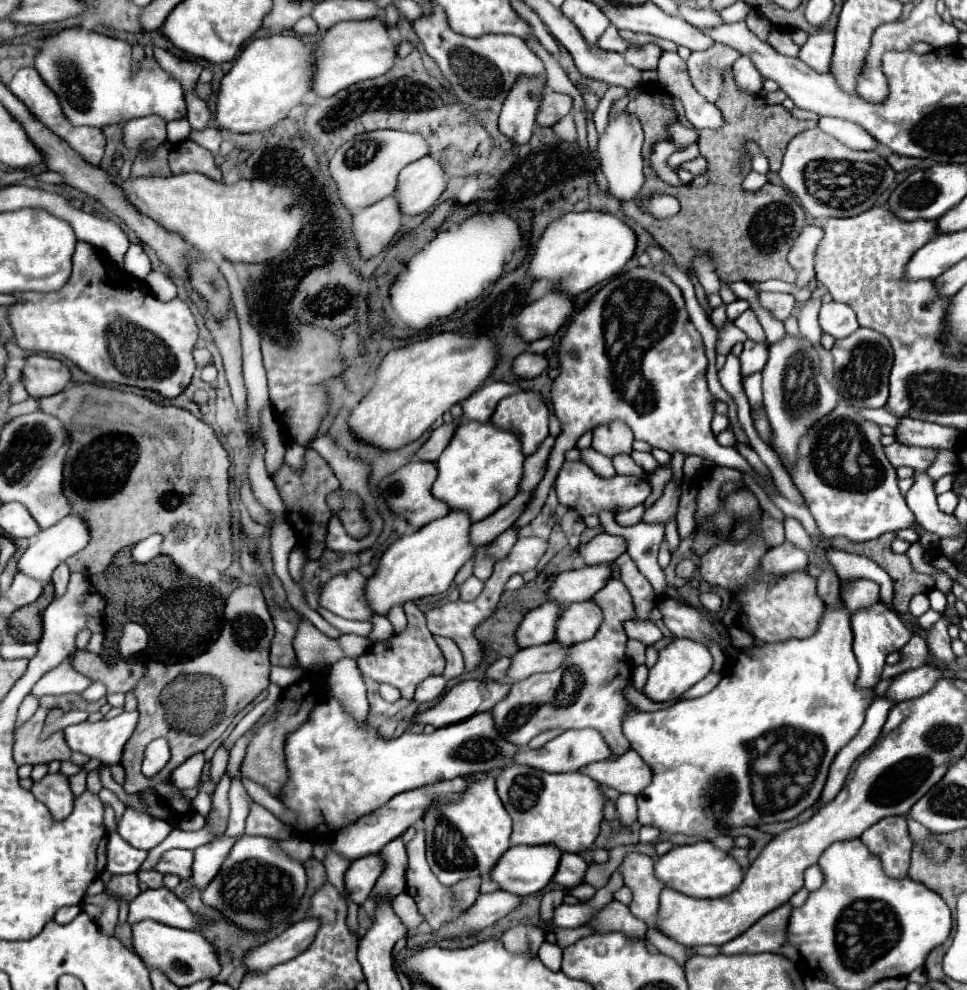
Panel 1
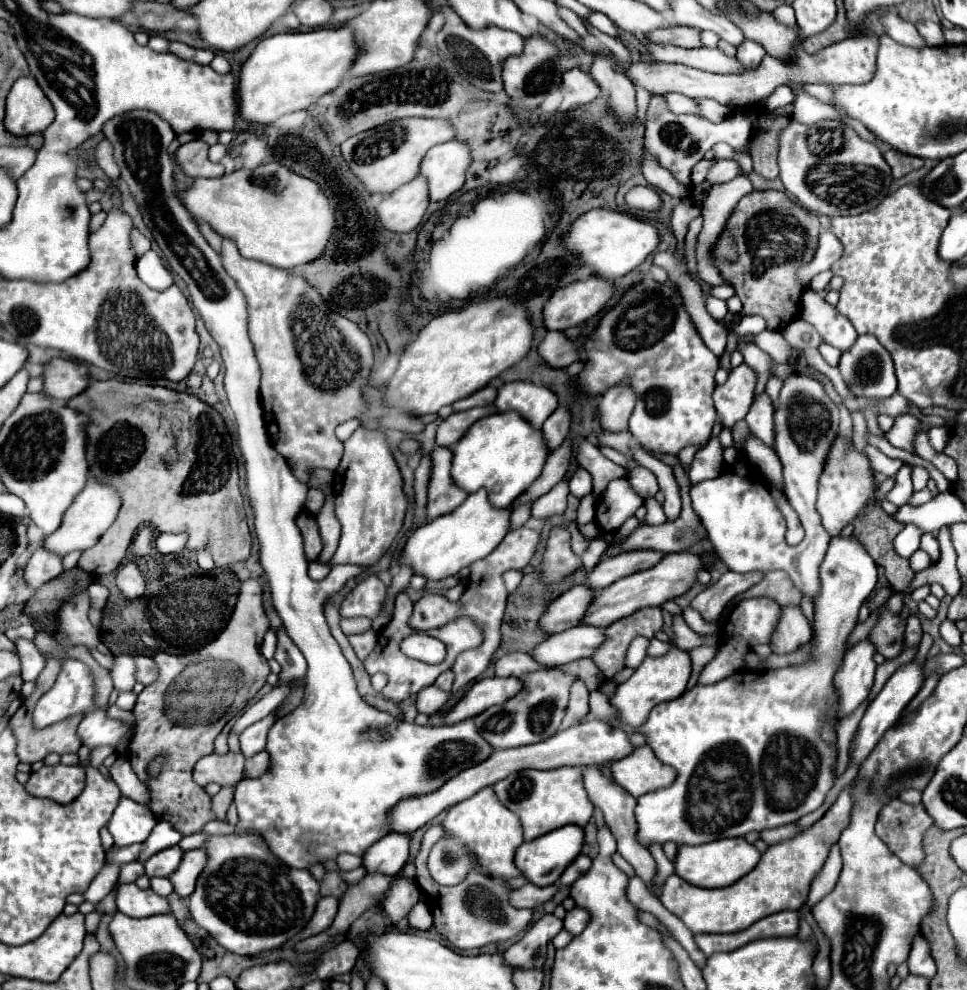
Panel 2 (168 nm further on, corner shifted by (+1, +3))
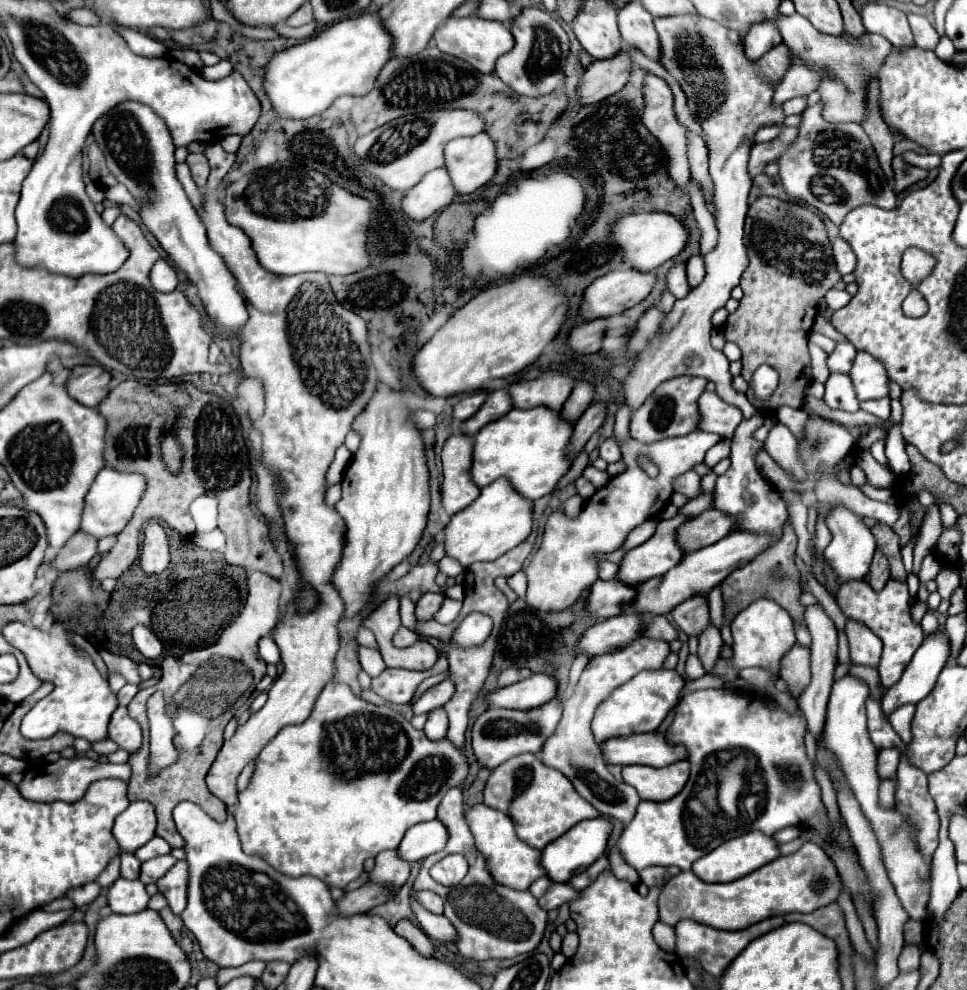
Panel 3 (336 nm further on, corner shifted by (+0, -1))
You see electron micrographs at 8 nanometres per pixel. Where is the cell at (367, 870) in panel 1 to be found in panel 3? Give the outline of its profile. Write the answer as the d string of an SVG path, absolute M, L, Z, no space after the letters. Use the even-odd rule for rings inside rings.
M438 819L418 823L406 831L402 843L398 845L398 853L408 863L414 863L414 861L420 861L420 859L440 851L444 847L446 839L448 839L446 827Z

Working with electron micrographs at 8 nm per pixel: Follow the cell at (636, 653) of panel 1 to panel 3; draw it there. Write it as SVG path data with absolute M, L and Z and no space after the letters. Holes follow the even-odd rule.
M638 637L634 643L622 647L618 651L614 651L614 653L592 657L590 663L586 665L586 669L584 669L584 673L582 673L576 689L574 689L574 695L564 703L564 715L562 715L562 719L558 723L556 733L542 747L540 759L542 759L544 765L554 767L560 773L564 773L572 781L572 785L576 787L576 791L586 801L590 801L590 805L594 805L600 811L600 815L614 817L624 827L634 817L636 807L640 803L640 795L636 793L636 789L632 785L620 783L620 781L616 781L610 775L610 771L608 771L602 755L598 753L596 739L594 739L592 729L590 729L590 721L592 721L592 715L594 715L596 707L616 687L620 687L622 683L630 681L634 675L638 675L644 669L658 669L658 667L662 667L662 663L664 663L664 659L666 659L668 653L670 653L670 647L668 647L666 641Z

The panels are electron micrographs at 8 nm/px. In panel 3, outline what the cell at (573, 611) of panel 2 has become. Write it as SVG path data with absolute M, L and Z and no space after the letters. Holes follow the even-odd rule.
M598 579L590 587L590 593L586 597L586 603L584 603L586 613L594 619L608 619L608 617L620 615L632 601L634 593L636 593L634 587L628 587L622 581Z

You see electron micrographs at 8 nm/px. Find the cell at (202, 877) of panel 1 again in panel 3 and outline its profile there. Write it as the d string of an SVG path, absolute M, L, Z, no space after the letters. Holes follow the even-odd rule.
M178 861L162 879L158 879L158 891L166 895L168 907L178 915L186 907L186 887L188 887L188 867L186 861Z

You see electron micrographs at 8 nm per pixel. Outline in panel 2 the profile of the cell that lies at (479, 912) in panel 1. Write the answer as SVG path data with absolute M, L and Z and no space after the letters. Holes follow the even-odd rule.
M529 883L529 885L525 885L525 887L513 889L509 901L511 901L515 907L529 907L529 909L535 909L535 907L547 903L549 899L553 899L555 893L557 893L557 885L535 887L533 883Z

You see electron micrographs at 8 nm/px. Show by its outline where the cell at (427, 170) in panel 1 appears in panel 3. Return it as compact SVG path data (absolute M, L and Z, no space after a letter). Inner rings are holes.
M486 133L454 139L446 145L444 163L458 195L468 195L486 185L496 173L494 141Z

